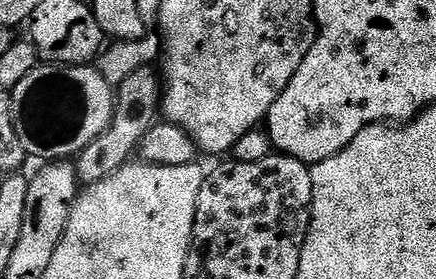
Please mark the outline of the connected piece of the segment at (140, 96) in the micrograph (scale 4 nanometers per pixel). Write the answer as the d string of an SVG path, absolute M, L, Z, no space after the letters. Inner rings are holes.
M134 67L116 85L114 118L103 134L88 143L76 157L78 180L83 186L95 185L120 171L139 152L144 135L156 124L160 113L160 73L154 67Z

